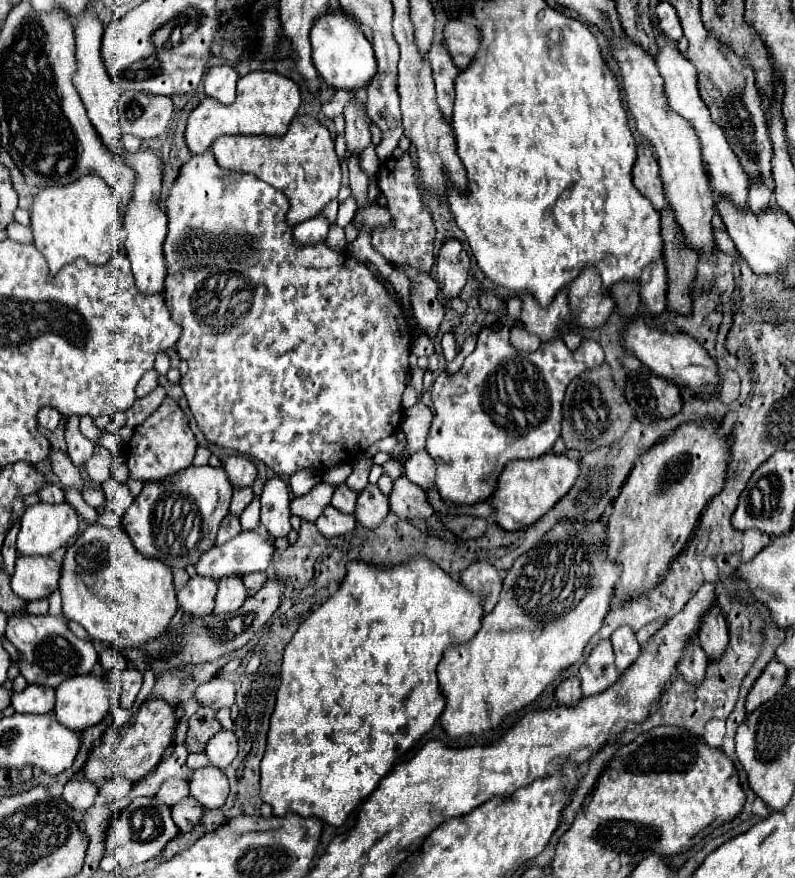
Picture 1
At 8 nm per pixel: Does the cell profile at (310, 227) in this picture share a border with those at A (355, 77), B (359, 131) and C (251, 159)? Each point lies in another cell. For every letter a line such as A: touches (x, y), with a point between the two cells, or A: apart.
A: apart
B: apart
C: touches (307, 219)

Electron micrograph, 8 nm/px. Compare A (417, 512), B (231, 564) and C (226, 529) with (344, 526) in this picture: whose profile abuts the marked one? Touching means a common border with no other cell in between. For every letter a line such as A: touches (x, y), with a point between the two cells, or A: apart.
A: apart
B: apart
C: apart

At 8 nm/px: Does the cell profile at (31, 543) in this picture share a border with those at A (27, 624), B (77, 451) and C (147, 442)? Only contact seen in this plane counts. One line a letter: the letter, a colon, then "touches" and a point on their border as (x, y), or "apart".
A: apart
B: apart
C: apart

